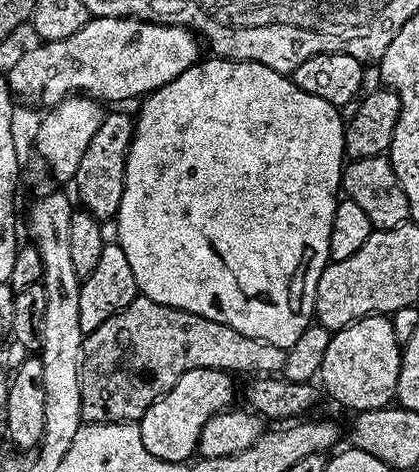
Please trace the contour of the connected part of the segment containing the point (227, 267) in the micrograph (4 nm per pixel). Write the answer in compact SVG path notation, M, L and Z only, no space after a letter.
M203 58L180 73L180 77L168 81L168 85L156 89L141 100L142 108L136 114L130 152L126 155L124 197L120 197L120 209L116 216L116 242L124 249L128 265L132 265L139 292L152 301L208 317L208 321L220 321L220 325L232 325L232 329L236 329L236 333L244 333L244 337L256 337L260 341L268 341L268 345L288 349L296 345L300 333L311 326L316 285L326 264L330 262L328 237L332 233L332 217L340 198L342 168L347 158L344 115L328 101L320 101L320 97L304 93L304 89L297 87L293 78L283 72L273 71L259 63L209 58Z

